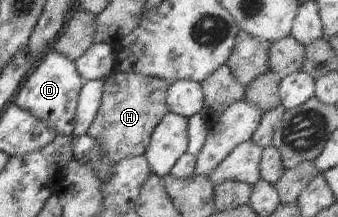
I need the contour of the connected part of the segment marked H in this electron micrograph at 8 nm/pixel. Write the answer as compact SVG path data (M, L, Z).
M115 69L105 78L97 117L87 131L89 137L101 143L105 161L115 164L127 157L144 155L153 130L165 114L171 112L166 100L169 85L169 81L161 78L121 73Z

